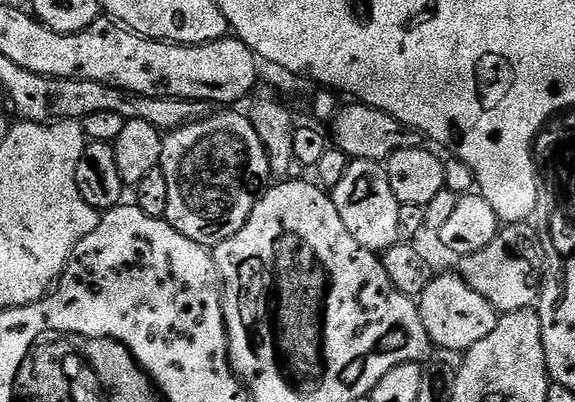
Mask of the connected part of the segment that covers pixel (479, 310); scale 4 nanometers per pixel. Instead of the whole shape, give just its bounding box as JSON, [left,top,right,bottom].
[418,273,498,353]

